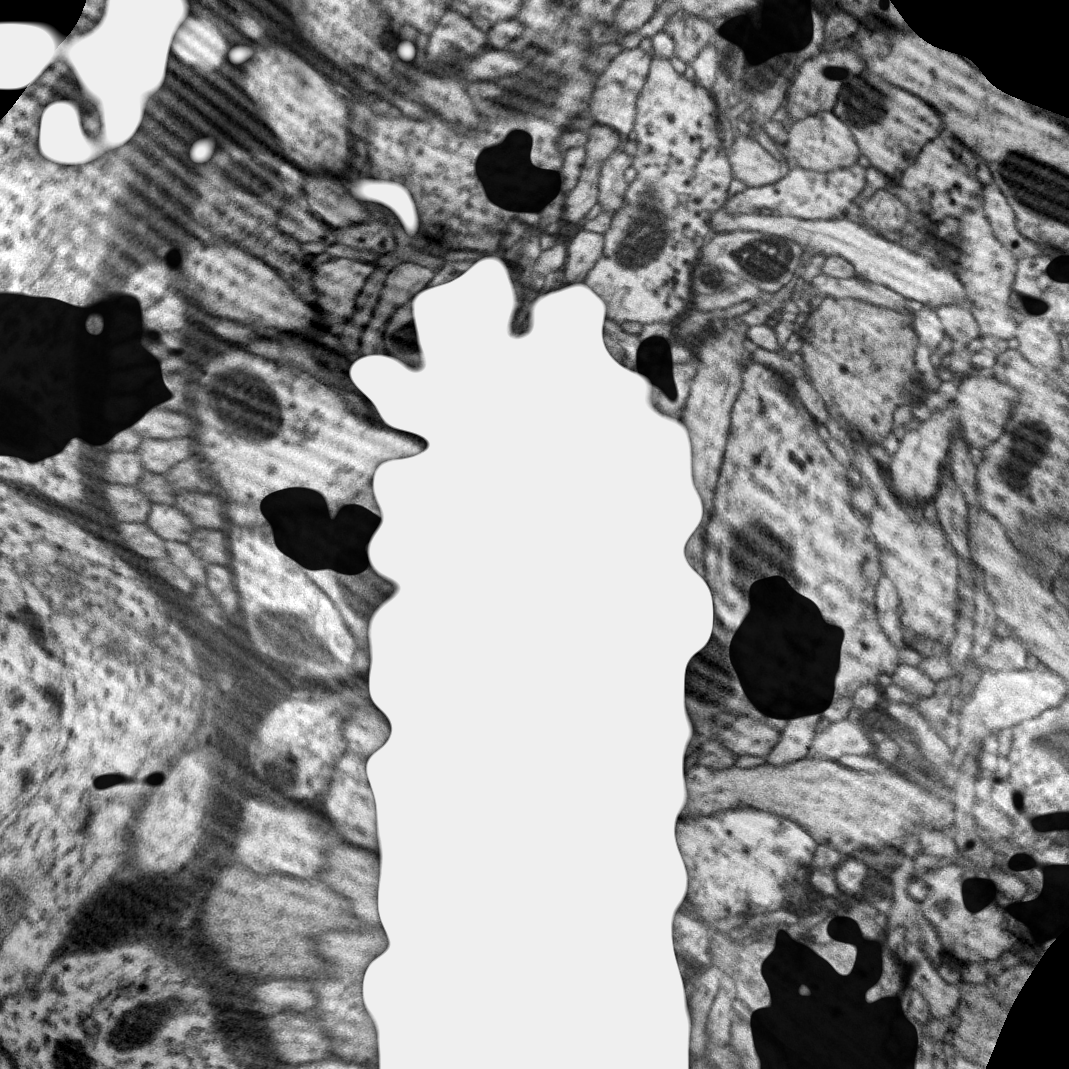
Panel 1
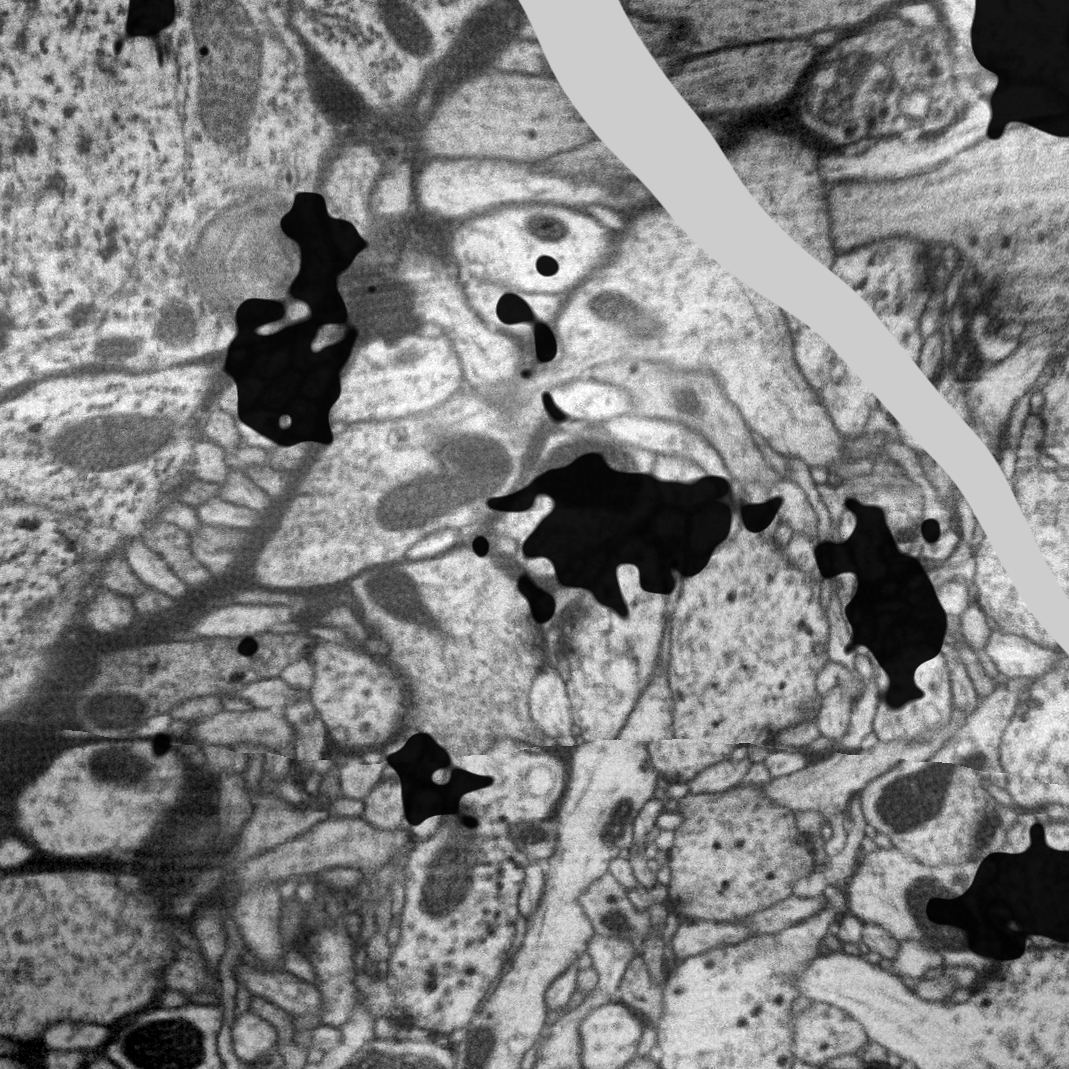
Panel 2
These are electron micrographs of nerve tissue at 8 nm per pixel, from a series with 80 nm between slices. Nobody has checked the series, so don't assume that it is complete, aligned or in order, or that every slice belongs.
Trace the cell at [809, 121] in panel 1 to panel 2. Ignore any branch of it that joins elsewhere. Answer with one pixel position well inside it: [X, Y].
[609, 1035]

